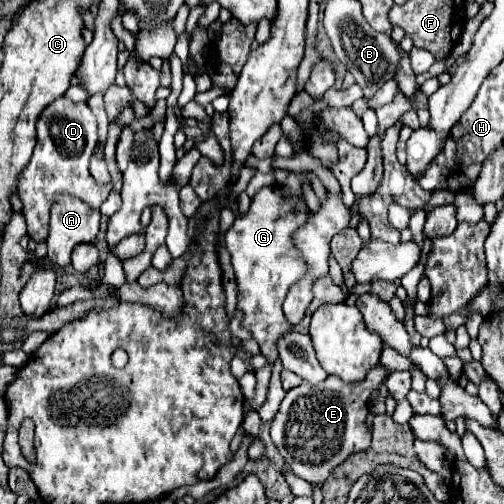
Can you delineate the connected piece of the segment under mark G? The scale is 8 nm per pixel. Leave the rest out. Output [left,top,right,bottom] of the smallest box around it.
[225,186,341,364]

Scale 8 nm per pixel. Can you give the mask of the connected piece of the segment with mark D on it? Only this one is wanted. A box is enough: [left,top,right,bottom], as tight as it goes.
[17,96,113,242]

